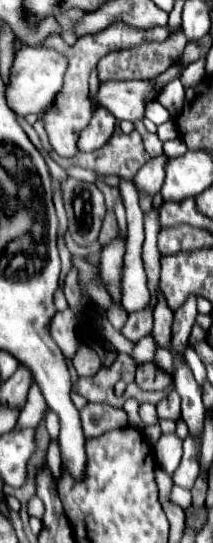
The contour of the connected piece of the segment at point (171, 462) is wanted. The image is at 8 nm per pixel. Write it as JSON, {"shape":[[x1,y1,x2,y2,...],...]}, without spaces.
{"shape":[[170,433,170,435,162,435,158,439,158,443,154,445,154,461,156,465,172,475,178,465,180,465,180,459,182,459,182,441,176,437,176,433]]}

